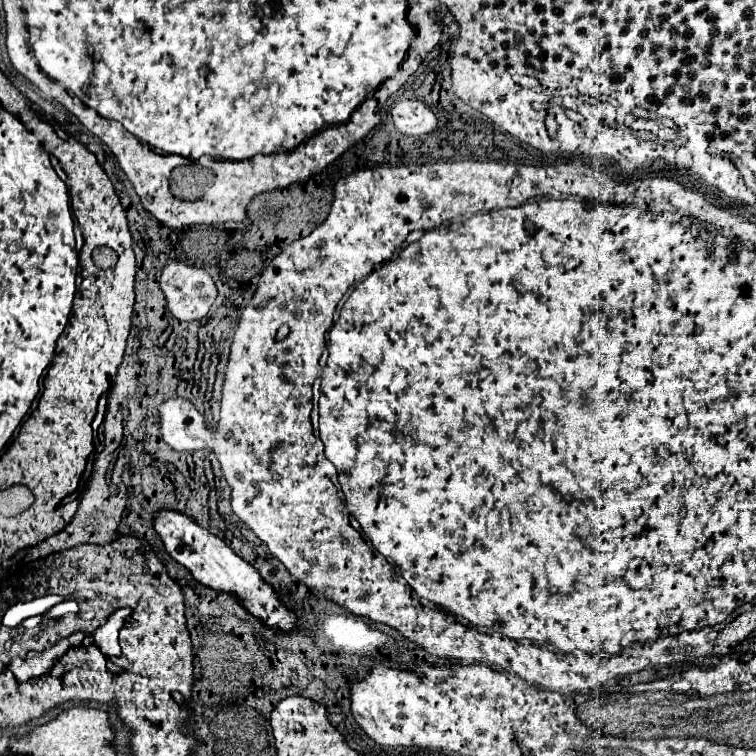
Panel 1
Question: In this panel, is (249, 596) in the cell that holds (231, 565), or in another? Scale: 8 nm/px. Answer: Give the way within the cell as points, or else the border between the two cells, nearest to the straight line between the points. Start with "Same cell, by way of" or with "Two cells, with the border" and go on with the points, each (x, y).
Same cell, by way of (241, 582)

